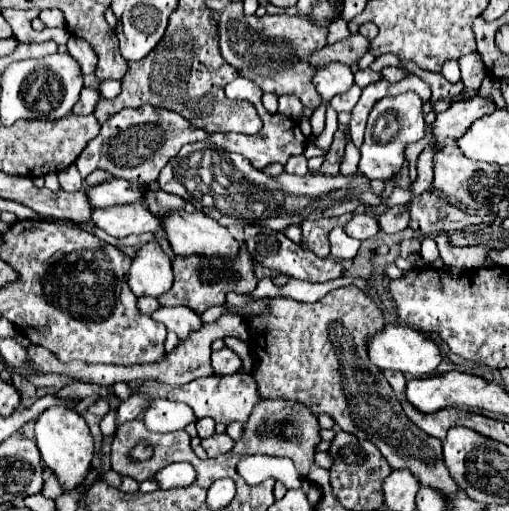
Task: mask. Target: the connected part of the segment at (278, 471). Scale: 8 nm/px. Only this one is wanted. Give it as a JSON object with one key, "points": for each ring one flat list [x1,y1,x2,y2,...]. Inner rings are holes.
{"points":[[248,455,240,459,238,473,248,485,258,485,260,481,274,477,282,481,288,489,300,487,302,479,294,469,294,463,288,457,270,457,270,455]]}

